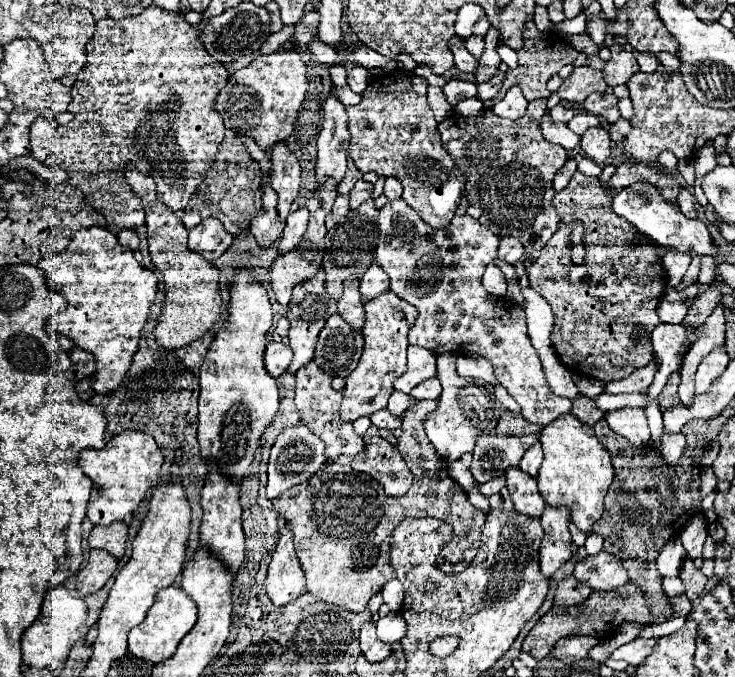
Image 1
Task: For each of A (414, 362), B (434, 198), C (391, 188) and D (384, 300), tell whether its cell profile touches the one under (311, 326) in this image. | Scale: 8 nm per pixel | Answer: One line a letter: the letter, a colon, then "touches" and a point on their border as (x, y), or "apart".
A: apart
B: apart
C: apart
D: apart

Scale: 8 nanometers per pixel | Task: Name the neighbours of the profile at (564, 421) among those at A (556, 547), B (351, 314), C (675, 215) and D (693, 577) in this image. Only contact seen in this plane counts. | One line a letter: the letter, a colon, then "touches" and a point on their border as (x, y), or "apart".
A: touches (562, 506)
B: apart
C: apart
D: apart

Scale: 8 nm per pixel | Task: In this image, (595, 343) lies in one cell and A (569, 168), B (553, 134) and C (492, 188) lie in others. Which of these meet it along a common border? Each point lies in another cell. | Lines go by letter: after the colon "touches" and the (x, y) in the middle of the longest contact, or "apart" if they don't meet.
A: touches (567, 183)
B: apart
C: touches (556, 231)

